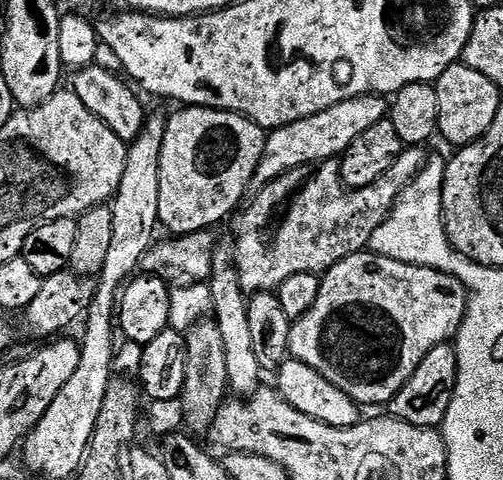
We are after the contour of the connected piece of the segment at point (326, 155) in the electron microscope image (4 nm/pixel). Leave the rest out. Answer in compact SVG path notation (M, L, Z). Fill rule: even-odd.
M358 96L344 102L338 102L334 106L330 106L328 110L322 110L310 118L302 118L298 122L290 122L281 128L271 129L267 133L264 142L262 158L258 162L256 172L252 176L251 187L256 190L265 188L271 180L276 180L284 175L285 172L289 172L295 168L301 168L307 164L321 164L324 160L334 160L343 156L344 151L350 146L350 142L354 142L354 138L358 138L358 134L363 134L365 130L370 130L370 126L374 126L374 122L385 120L389 112L390 104L385 97Z

